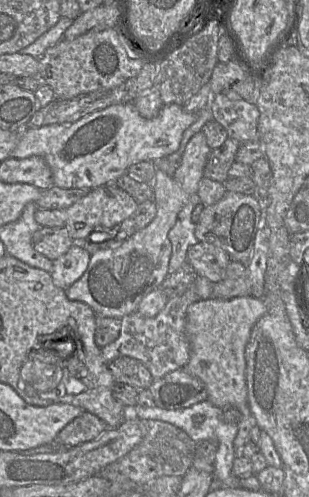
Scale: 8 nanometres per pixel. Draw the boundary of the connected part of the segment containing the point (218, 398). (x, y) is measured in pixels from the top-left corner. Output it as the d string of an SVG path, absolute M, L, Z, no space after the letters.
M252 296L228 300L198 300L192 303L186 312L185 332L189 342L190 357L182 369L204 384L207 401L221 410L235 408L240 412L241 419L234 440L234 450L237 455L241 453L255 425L248 404L245 348L254 325L265 313L264 301Z

